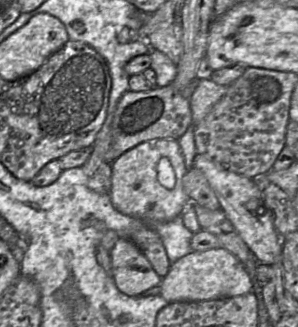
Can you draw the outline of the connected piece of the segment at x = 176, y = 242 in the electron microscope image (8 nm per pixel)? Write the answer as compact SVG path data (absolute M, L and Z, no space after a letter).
M182 214L168 222L148 225L161 237L170 265L192 252L190 242L194 233L185 227Z

